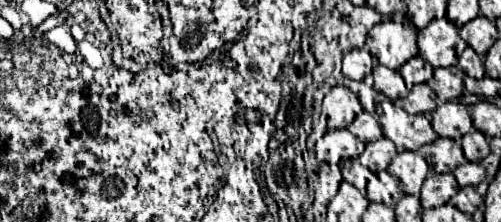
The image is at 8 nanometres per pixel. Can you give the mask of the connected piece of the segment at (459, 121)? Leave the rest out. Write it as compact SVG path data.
M448 101L432 111L432 127L440 137L460 141L466 133L472 131L474 125L470 109L466 105L462 105L460 101Z

